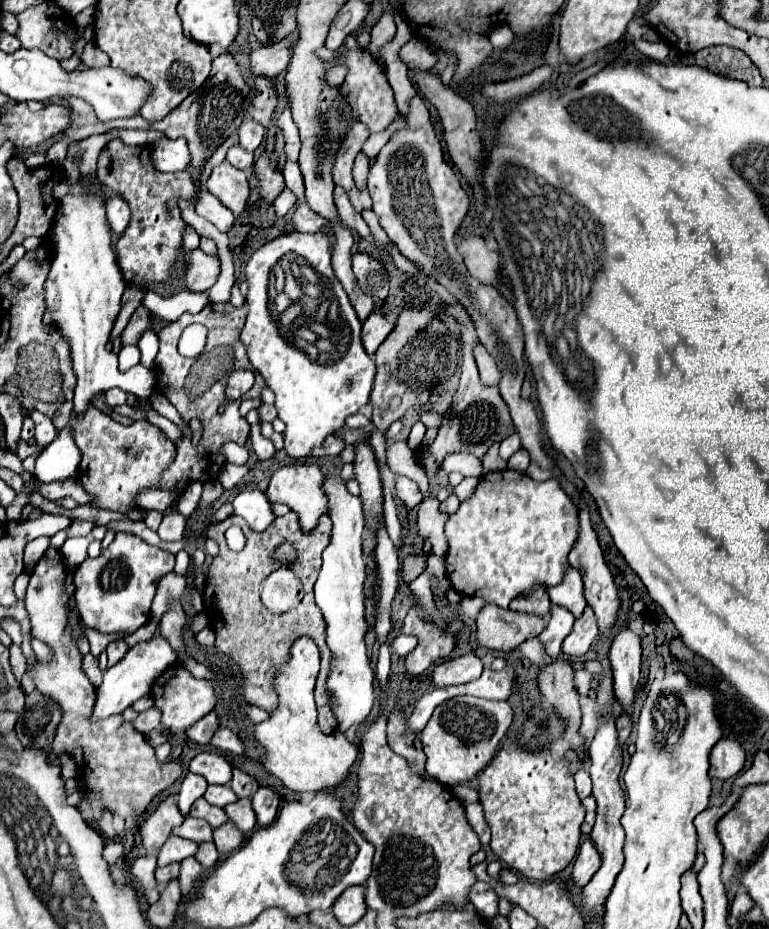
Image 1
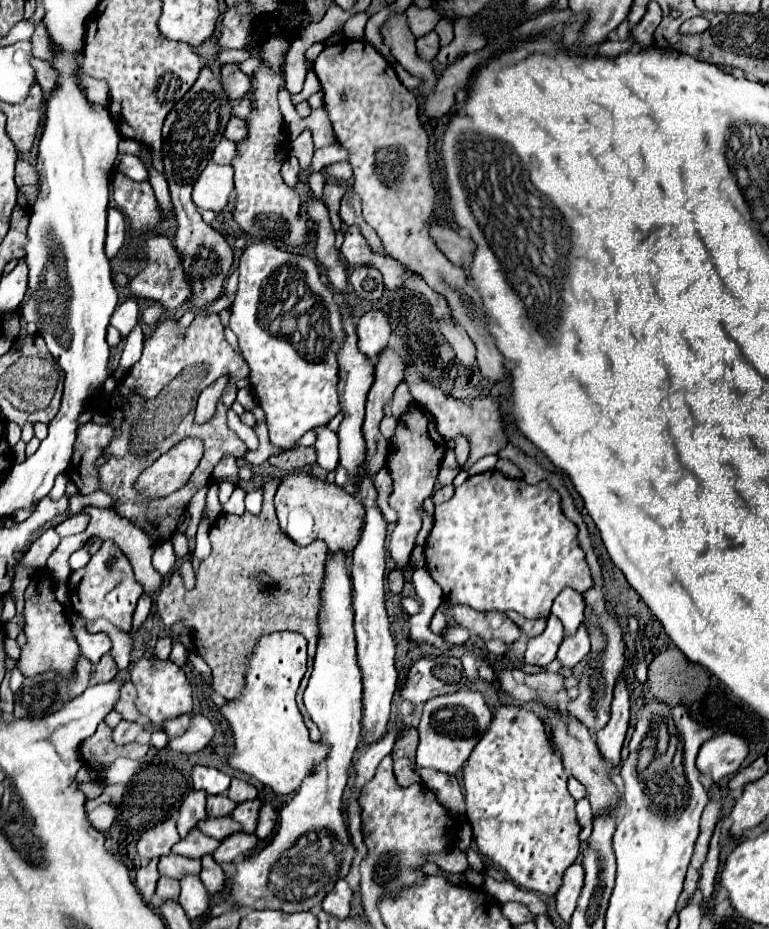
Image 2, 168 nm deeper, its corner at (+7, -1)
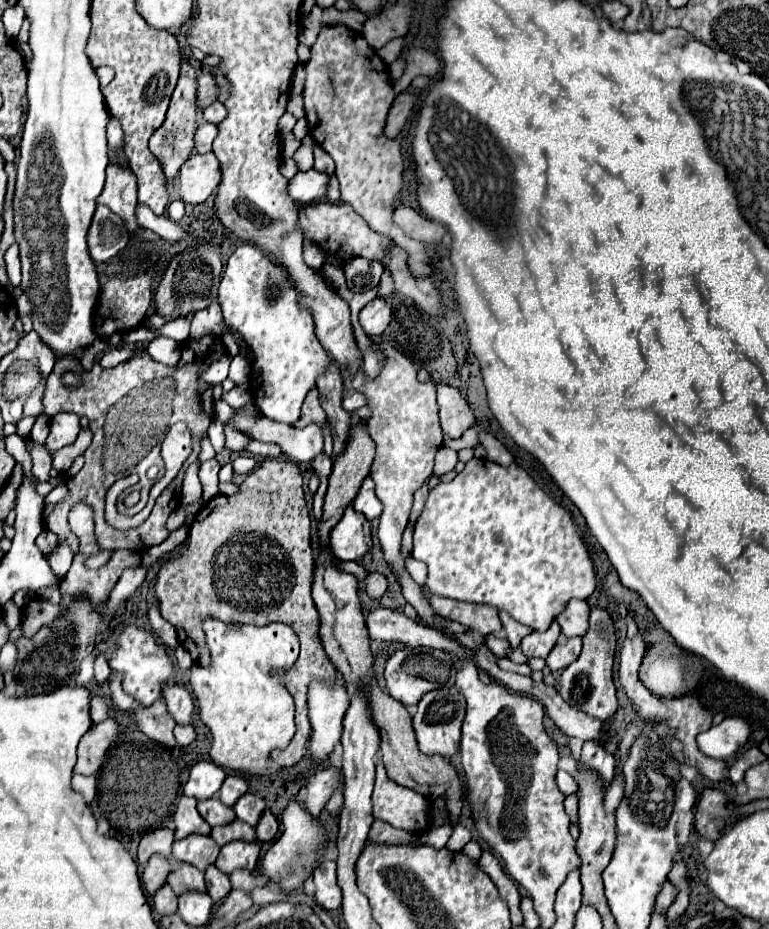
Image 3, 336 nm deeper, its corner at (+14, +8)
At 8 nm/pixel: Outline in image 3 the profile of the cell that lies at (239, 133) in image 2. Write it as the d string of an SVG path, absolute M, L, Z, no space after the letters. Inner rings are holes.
M215 101L213 105L209 105L209 107L203 111L203 117L205 117L205 121L209 121L209 123L213 123L213 125L219 125L219 123L227 117L227 109L225 109L225 105L223 105L221 101Z

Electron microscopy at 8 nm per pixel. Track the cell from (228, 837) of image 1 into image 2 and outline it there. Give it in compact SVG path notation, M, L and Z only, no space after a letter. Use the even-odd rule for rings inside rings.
M244 832L232 834L220 844L220 848L214 854L214 860L218 864L236 862L240 858L246 858L256 848L256 844L258 844L258 838L254 834L244 834Z

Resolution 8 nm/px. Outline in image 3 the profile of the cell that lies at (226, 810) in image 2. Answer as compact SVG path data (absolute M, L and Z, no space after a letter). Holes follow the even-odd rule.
M211 797L211 799L205 799L205 801L199 801L197 805L201 817L213 827L213 825L225 825L229 821L235 819L235 813L231 807L223 805L217 797Z

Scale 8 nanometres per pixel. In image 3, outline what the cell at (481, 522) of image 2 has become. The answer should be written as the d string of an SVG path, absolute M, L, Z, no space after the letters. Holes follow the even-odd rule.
M471 459L453 481L433 487L415 523L411 555L427 565L427 589L431 593L505 609L513 619L535 631L545 631L569 599L587 599L597 583L593 563L571 515L515 463L501 467L487 459Z

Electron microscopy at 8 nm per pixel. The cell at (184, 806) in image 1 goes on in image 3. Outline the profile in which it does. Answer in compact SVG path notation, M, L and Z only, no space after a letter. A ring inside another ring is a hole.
M183 795L175 809L175 839L183 839L191 833L209 835L209 829L209 823L197 811L197 801Z

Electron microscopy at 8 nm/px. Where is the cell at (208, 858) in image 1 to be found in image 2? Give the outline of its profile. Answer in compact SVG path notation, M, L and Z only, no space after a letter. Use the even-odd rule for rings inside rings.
M204 856L204 858L202 858L200 880L202 880L202 884L206 886L206 890L208 890L212 896L216 896L216 894L220 894L220 892L224 890L224 886L226 886L226 876L224 876L222 868L214 862L212 856Z

